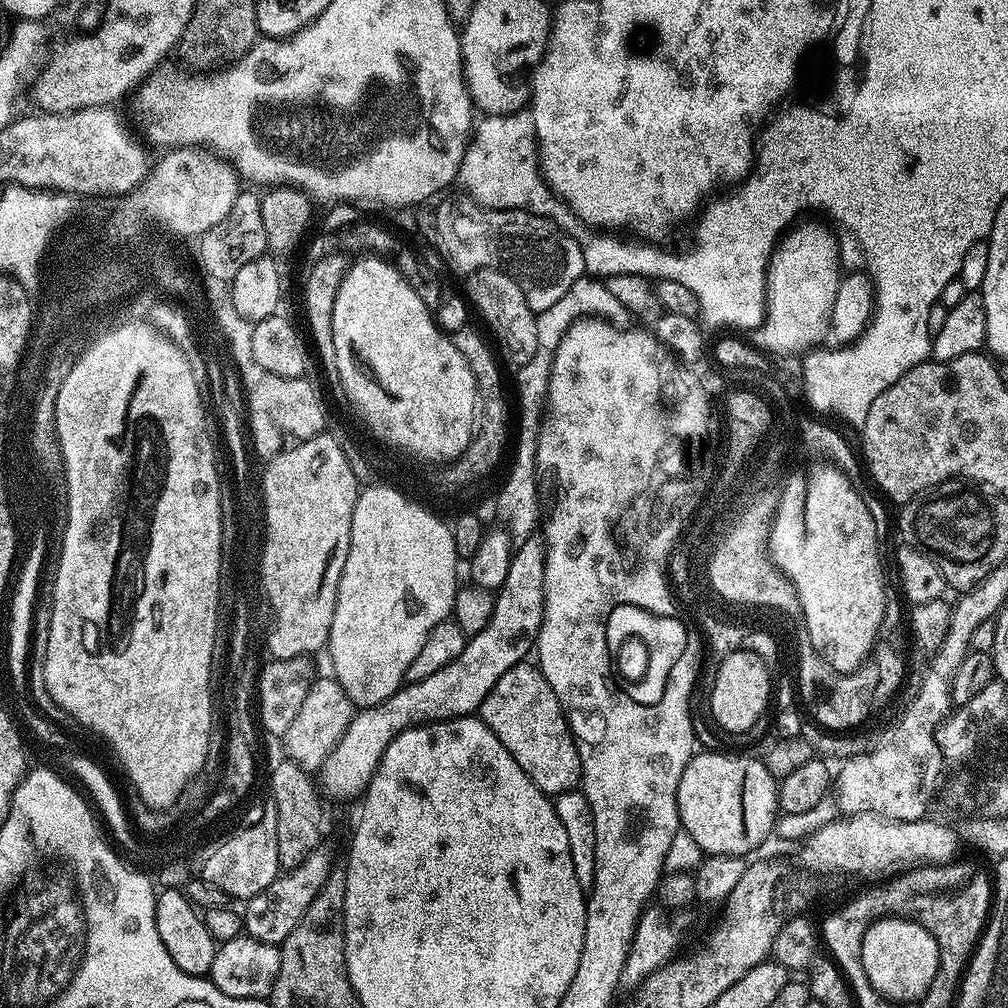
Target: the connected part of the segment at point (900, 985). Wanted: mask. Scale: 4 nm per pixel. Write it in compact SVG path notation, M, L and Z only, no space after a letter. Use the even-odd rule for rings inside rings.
M904 919L872 921L862 938L861 956L870 986L897 1005L923 1000L940 965L938 942L920 924Z

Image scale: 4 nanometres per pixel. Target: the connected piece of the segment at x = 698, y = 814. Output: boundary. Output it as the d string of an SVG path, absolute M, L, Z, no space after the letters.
M704 752L693 755L692 761L686 766L686 770L682 774L682 778L678 782L678 790L676 791L676 809L680 815L680 826L683 831L690 834L690 838L694 838L694 842L698 842L701 853L708 856L737 856L747 857L747 852L752 852L764 839L769 835L773 835L776 822L778 819L778 781L768 773L763 759L752 756L723 756L720 752Z

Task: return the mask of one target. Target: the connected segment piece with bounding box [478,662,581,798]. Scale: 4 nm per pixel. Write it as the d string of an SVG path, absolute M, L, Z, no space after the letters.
M535 663L515 664L486 694L478 709L479 719L510 750L514 762L549 798L573 791L581 783L580 755L564 708L558 702L550 682Z

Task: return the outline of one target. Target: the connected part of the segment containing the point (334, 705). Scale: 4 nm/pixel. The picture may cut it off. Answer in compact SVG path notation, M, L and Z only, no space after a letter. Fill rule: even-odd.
M317 678L312 681L294 722L290 722L290 730L286 730L282 737L283 755L305 770L319 769L325 757L342 738L346 726L350 726L354 715L354 705L346 690L342 690L342 686L334 678L327 679Z

